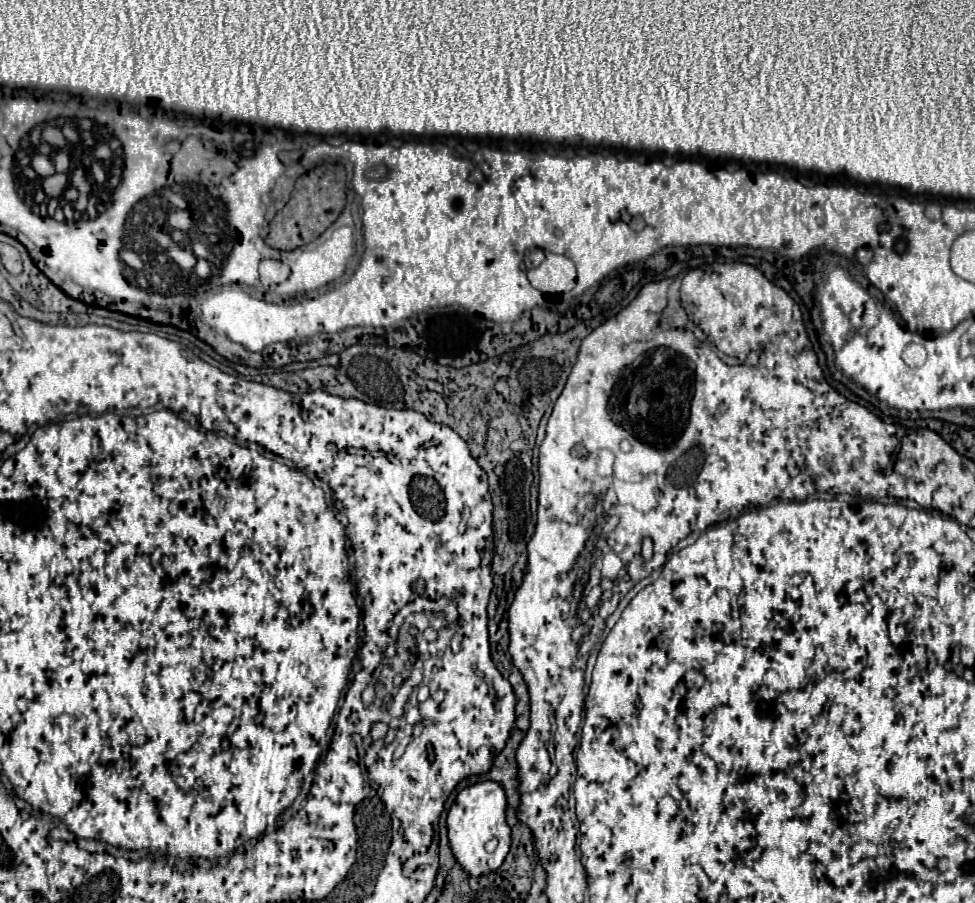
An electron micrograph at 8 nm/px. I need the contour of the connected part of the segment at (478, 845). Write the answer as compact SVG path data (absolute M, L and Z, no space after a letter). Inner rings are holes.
M480 782L464 788L448 812L448 840L456 862L470 876L478 878L494 872L510 850L510 828L506 824L506 796L498 782Z

